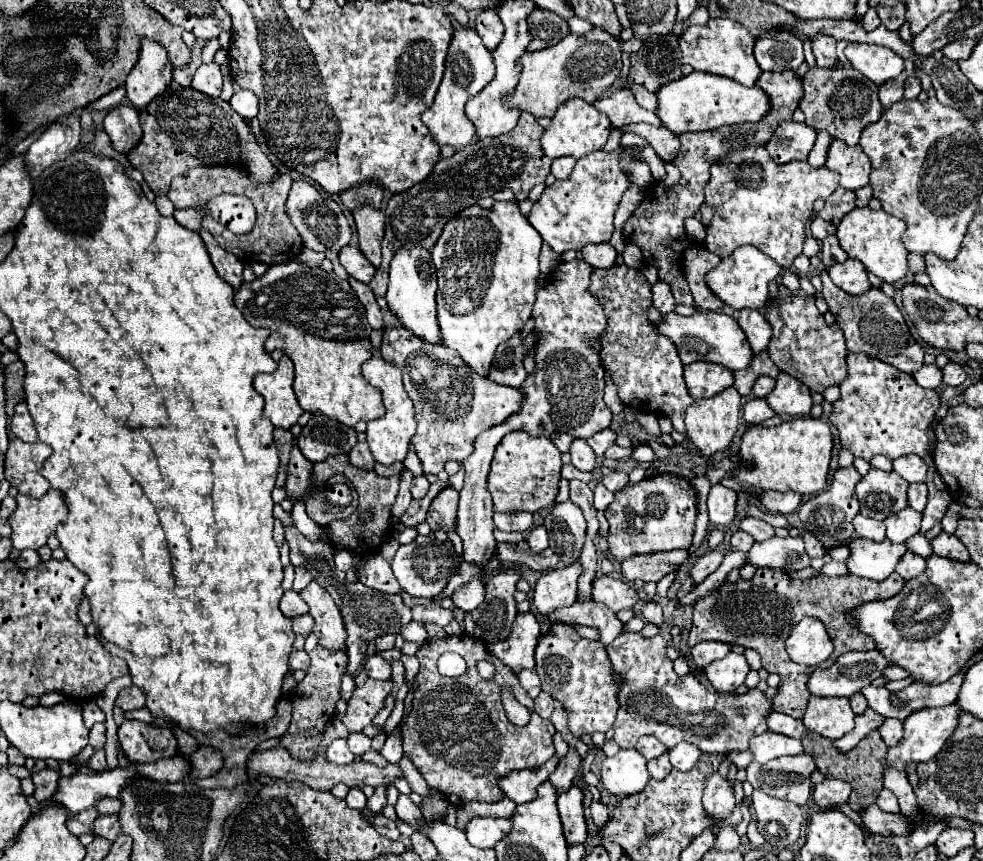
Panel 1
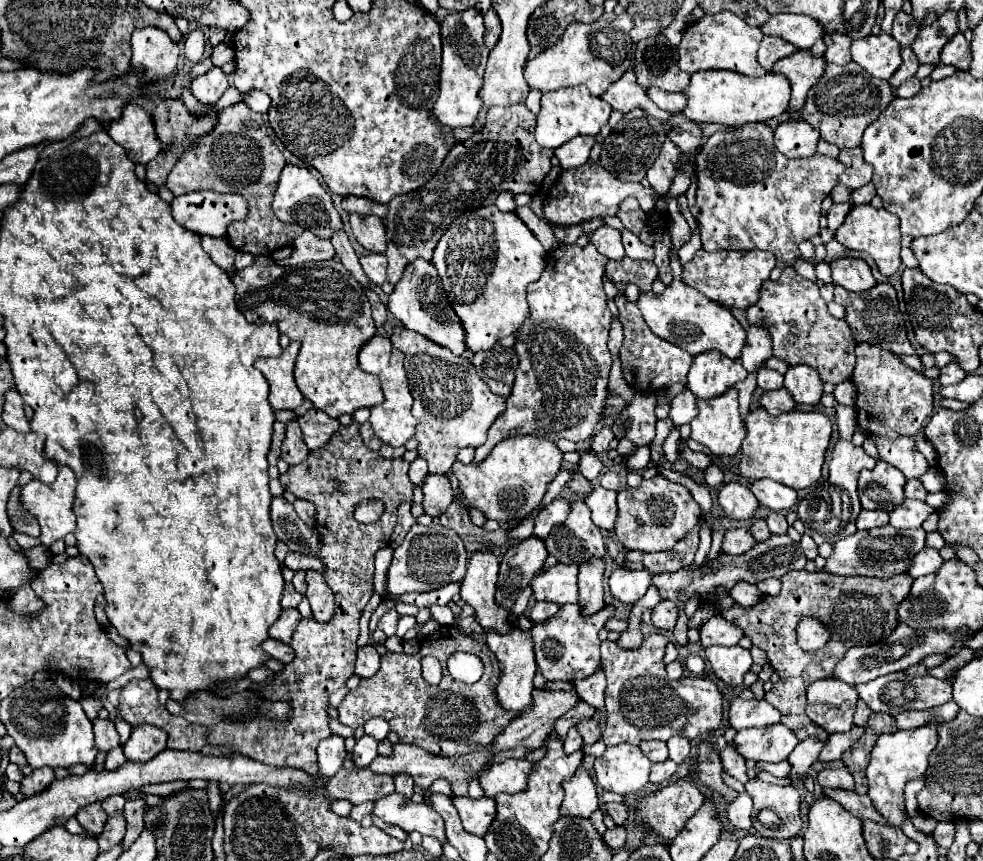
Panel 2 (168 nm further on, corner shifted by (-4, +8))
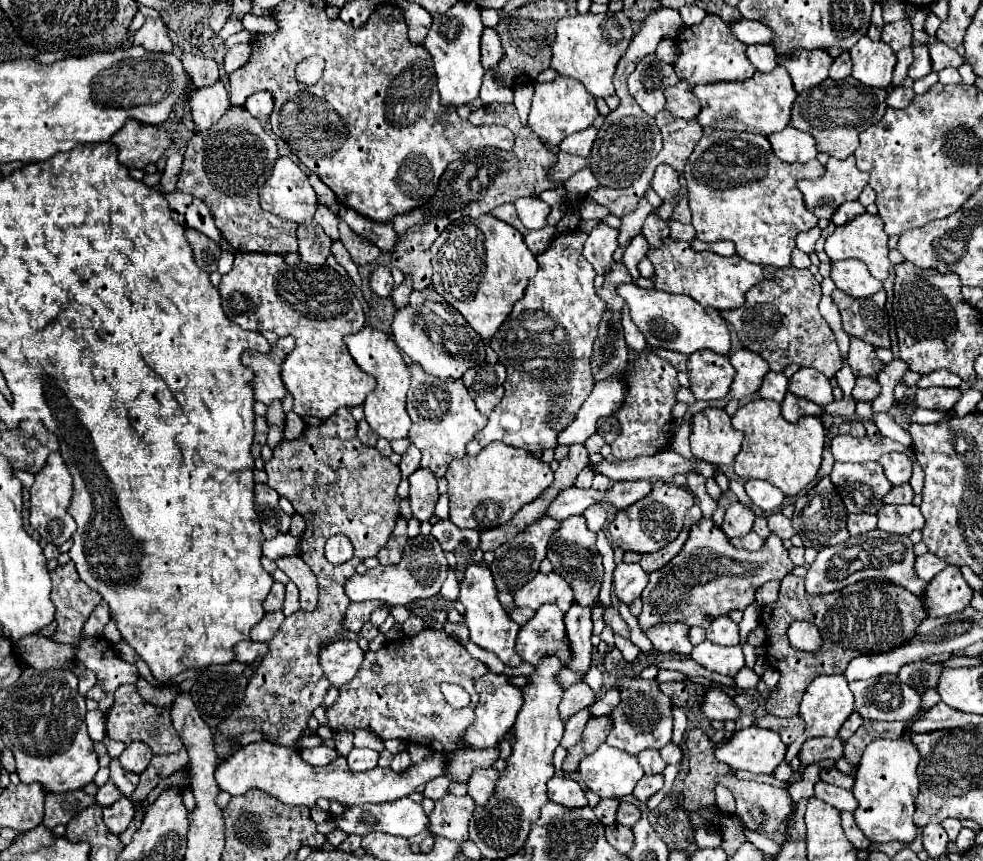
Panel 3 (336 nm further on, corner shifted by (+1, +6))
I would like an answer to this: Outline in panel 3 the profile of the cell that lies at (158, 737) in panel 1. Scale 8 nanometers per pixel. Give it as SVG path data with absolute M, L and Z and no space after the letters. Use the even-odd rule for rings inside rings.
M131 742L123 750L123 754L119 756L119 762L121 762L121 766L125 770L141 774L147 768L151 758L153 758L153 752L151 752L151 748L147 744L143 744L143 742Z

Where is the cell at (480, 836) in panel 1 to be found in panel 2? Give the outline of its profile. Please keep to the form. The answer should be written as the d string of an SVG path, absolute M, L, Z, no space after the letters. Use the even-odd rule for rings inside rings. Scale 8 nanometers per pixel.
M454 796L452 802L454 802L454 808L460 814L464 830L474 834L474 836L484 836L486 828L492 824L492 820L496 816L494 798L488 798L488 796L456 798Z

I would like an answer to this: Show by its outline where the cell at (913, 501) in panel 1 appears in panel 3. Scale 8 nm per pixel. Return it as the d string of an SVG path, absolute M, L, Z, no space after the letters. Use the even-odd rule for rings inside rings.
M901 484L901 486L895 486L887 498L883 498L885 504L909 504L913 500L913 488L909 484Z

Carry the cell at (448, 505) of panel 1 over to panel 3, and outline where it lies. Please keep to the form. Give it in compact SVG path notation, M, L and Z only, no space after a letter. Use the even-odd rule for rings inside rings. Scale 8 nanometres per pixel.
M419 468L409 476L411 492L409 492L409 502L413 508L413 516L421 522L429 520L433 516L439 492L437 492L437 478L431 474L431 470Z

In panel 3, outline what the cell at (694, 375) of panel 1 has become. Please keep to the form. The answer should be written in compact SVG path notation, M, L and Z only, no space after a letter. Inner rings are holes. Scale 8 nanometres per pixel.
M699 350L689 356L687 374L691 382L691 392L697 400L721 400L729 394L731 382L735 378L735 368L729 356L715 354L711 350Z

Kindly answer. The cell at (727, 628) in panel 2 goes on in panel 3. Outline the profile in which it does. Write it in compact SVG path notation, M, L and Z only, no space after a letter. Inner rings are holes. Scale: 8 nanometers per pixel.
M719 616L707 628L707 640L719 646L737 646L741 642L739 626L729 616Z

